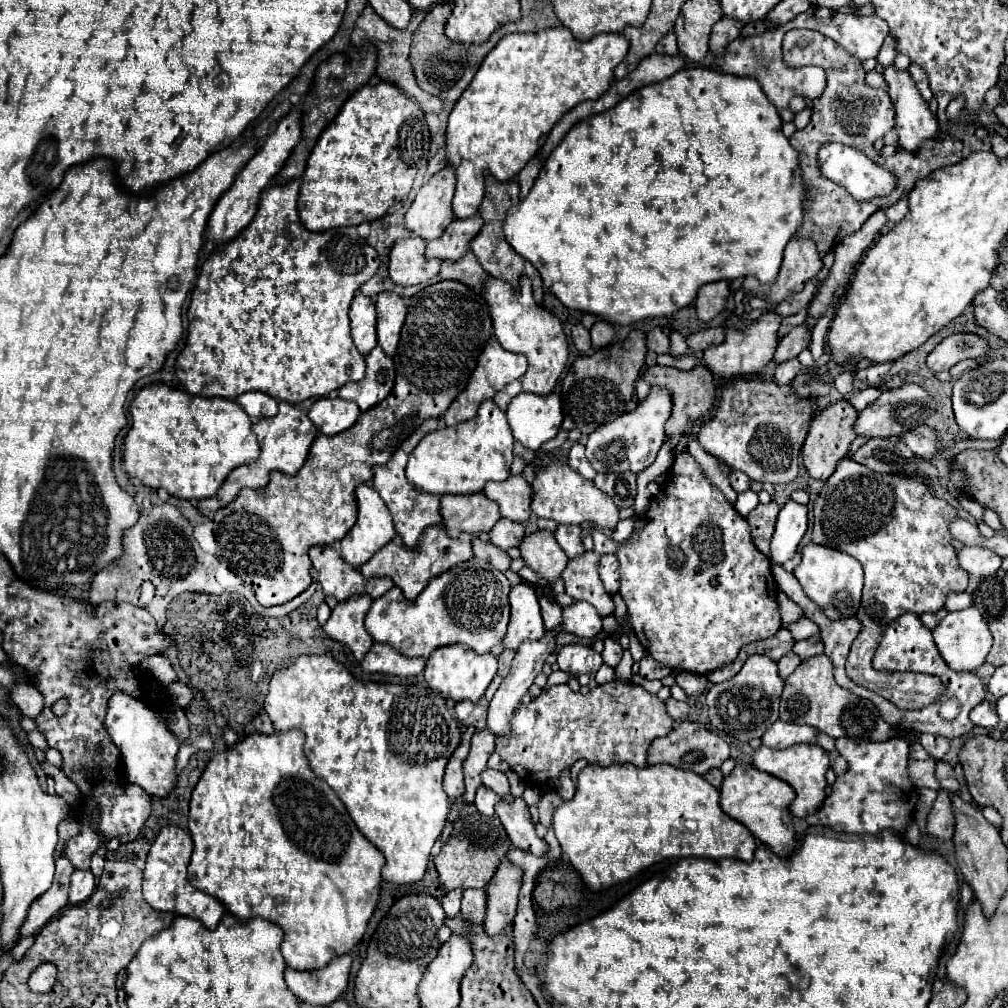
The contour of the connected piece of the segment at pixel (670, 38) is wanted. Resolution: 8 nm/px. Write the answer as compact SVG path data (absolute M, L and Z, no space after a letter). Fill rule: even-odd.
M673 30L667 32L667 34L657 42L655 52L659 52L659 54L677 54L677 52L679 52L679 50L677 50L677 40L675 40L675 32L673 32Z

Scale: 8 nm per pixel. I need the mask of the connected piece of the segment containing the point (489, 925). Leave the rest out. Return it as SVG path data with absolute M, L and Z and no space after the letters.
M503 860L485 890L487 892L485 930L491 936L505 932L509 922L513 922L517 912L519 888L521 888L521 868L517 868L517 864L509 864L509 860Z

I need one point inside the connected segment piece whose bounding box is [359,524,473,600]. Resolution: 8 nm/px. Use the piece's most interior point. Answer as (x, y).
(410, 568)

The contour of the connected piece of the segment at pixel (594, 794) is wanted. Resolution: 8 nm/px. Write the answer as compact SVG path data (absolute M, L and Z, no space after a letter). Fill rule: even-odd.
M587 764L577 776L577 794L555 808L551 826L563 854L591 890L603 890L619 884L665 858L701 856L717 860L723 856L733 856L749 862L753 860L753 852L757 848L755 836L719 808L717 788L713 788L703 776L673 768L669 764L655 764L645 768L637 768L633 764L617 764L607 768Z

